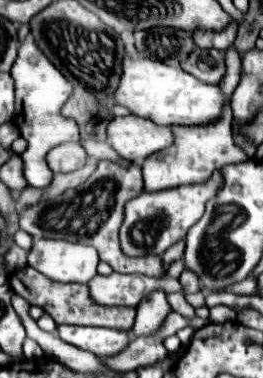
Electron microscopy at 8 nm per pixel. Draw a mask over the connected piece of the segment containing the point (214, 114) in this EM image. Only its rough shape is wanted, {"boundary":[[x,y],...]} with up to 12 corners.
{"boundary":[[124,57],[116,103],[158,125],[216,121],[224,97],[180,67]]}

